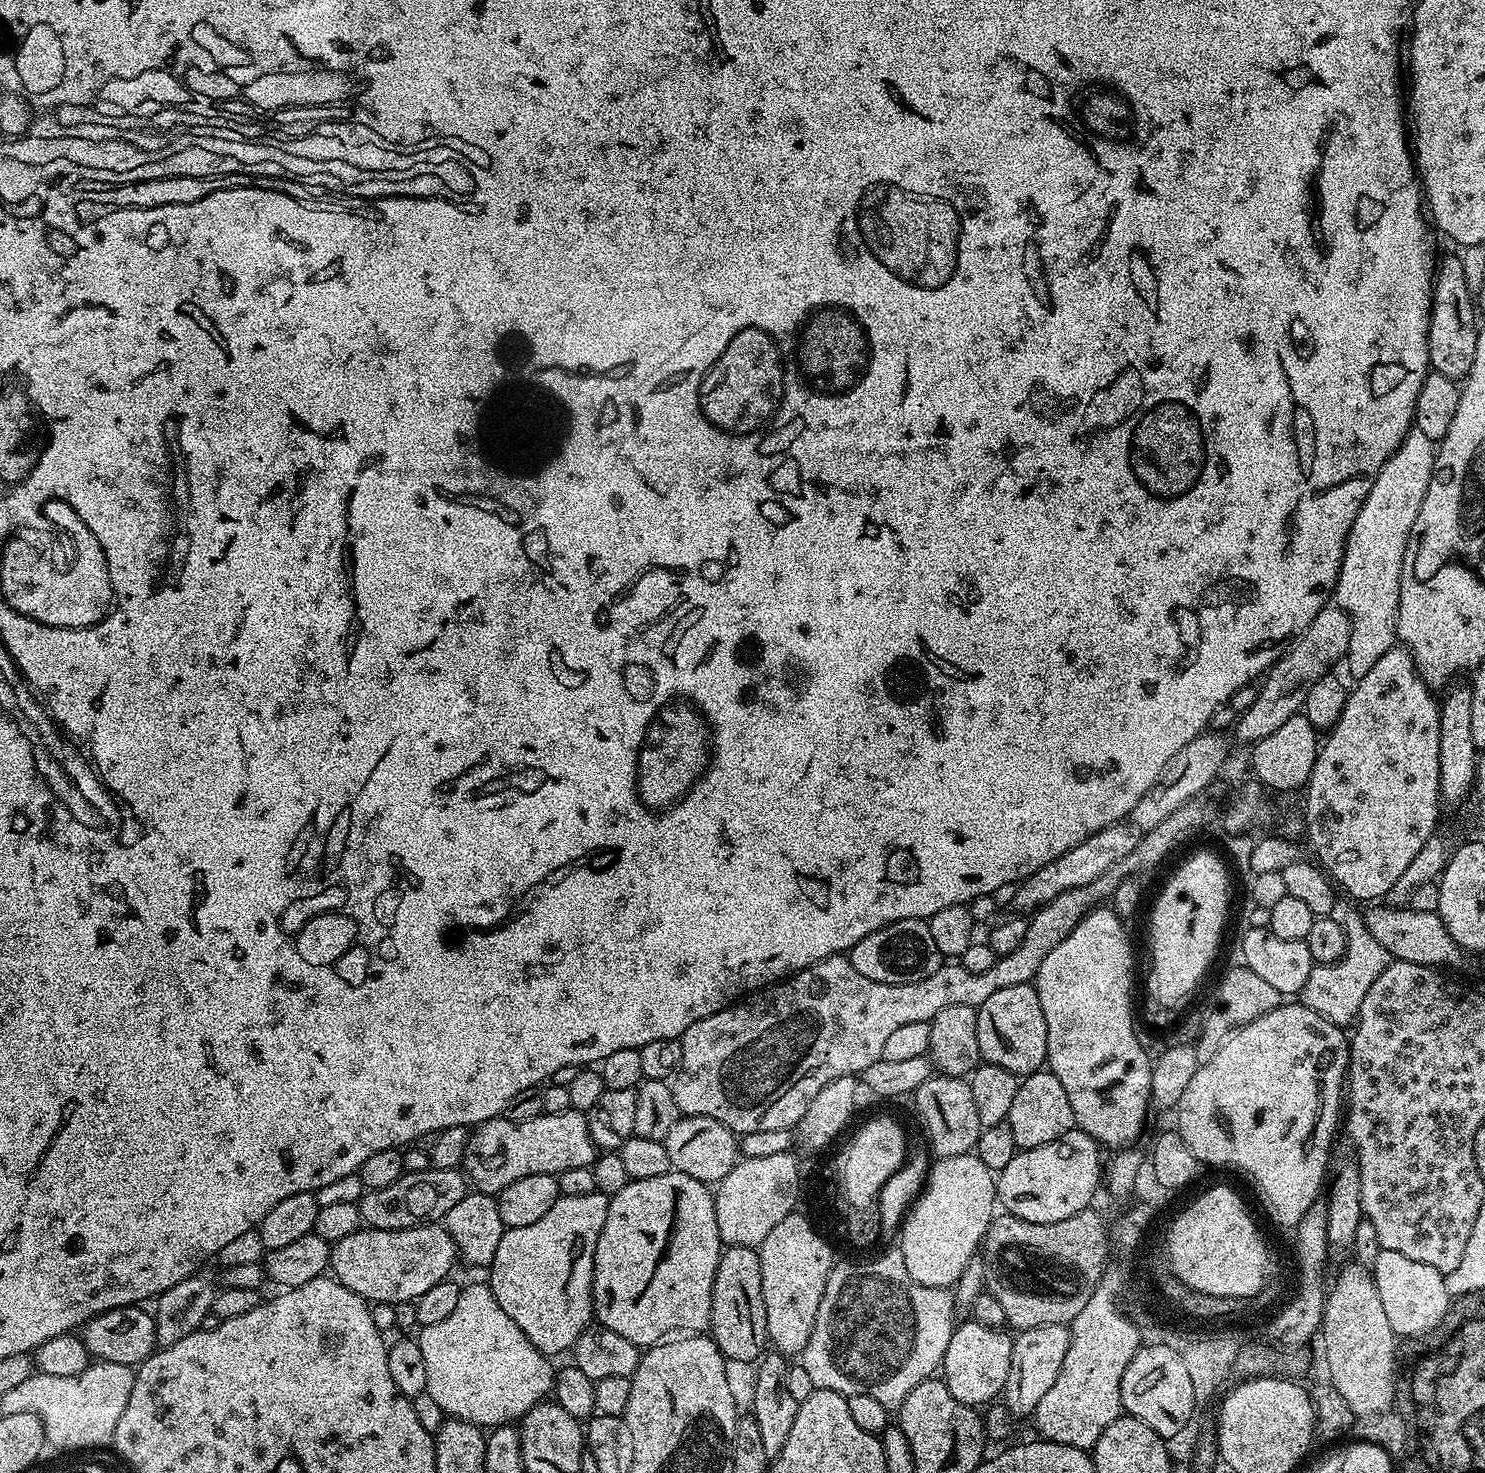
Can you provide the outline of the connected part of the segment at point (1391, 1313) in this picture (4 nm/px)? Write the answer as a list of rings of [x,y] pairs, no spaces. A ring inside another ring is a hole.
[[[1381,1248],[1378,1258],[1370,1266],[1370,1271],[1372,1281],[1376,1283],[1378,1298],[1382,1298],[1386,1318],[1397,1337],[1415,1337],[1419,1330],[1436,1323],[1444,1311],[1445,1302],[1450,1300],[1444,1281],[1445,1273],[1434,1270],[1434,1266],[1414,1262],[1414,1258],[1406,1258],[1406,1254]]]

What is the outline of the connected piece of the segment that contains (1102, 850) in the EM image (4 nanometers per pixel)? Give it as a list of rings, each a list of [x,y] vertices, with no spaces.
[[[1123,823],[1112,824],[1092,834],[1090,838],[1086,838],[1086,841],[1071,847],[1053,862],[1046,862],[1042,870],[1019,881],[1015,889],[1017,890],[1015,911],[1020,914],[1027,913],[1029,910],[1035,910],[1046,902],[1050,902],[1050,898],[1058,898],[1058,894],[1066,894],[1066,890],[1074,890],[1078,886],[1086,886],[1094,882],[1094,878],[1106,874],[1106,870],[1110,870],[1114,862],[1124,858],[1134,848],[1137,839],[1137,833],[1129,825]]]

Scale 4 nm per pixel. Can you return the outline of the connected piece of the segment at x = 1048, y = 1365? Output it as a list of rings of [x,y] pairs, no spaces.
[[[1063,1324],[1034,1326],[1015,1333],[1010,1354],[1010,1374],[1006,1374],[1006,1386],[1002,1393],[1002,1403],[1014,1417],[1031,1417],[1035,1413],[1046,1390],[1054,1386],[1058,1370],[1062,1370],[1062,1361],[1066,1358],[1066,1350],[1070,1350],[1071,1341],[1071,1331]]]

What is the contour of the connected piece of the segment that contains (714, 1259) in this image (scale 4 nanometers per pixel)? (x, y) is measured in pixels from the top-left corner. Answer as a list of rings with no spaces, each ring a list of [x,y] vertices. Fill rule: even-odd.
[[[678,1171],[662,1174],[662,1178],[646,1178],[645,1180],[629,1180],[626,1187],[618,1190],[608,1201],[606,1223],[602,1226],[602,1234],[598,1234],[598,1250],[594,1250],[594,1278],[592,1279],[592,1314],[595,1323],[606,1330],[614,1330],[614,1334],[622,1334],[629,1342],[637,1346],[659,1344],[673,1334],[700,1334],[712,1323],[712,1291],[714,1290],[714,1274],[718,1270],[718,1262],[722,1251],[722,1241],[718,1234],[718,1218],[716,1217],[716,1198],[713,1189],[707,1184],[698,1182],[698,1178],[690,1178],[690,1174]]]

